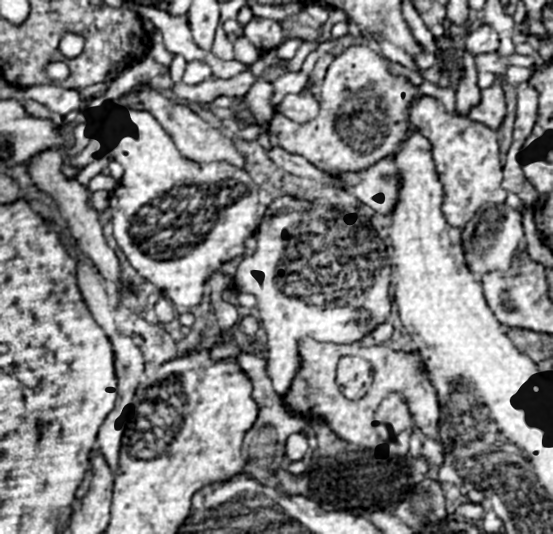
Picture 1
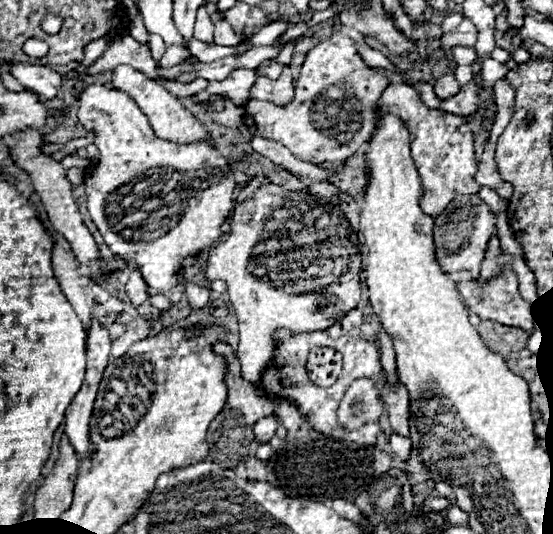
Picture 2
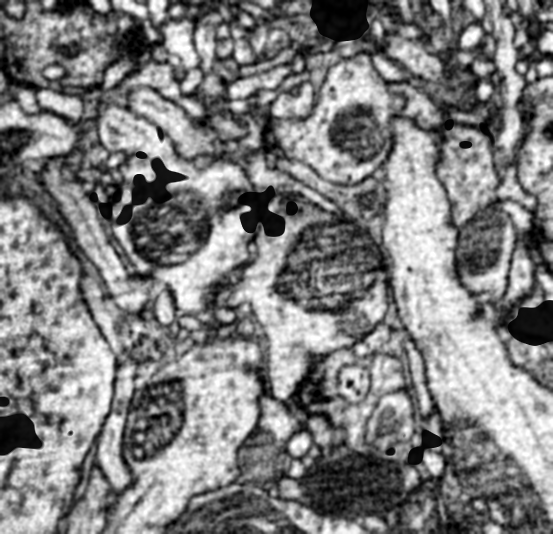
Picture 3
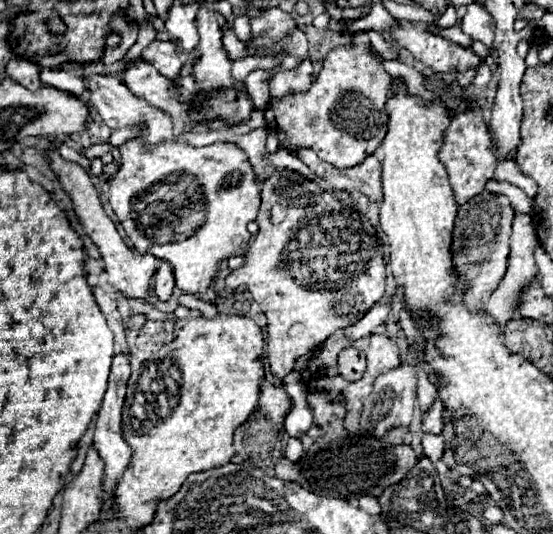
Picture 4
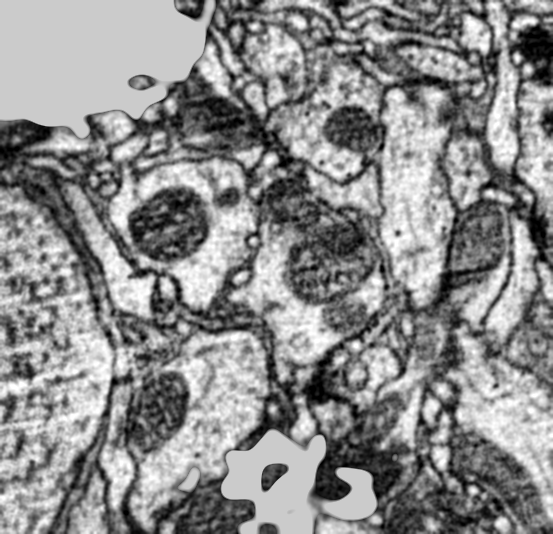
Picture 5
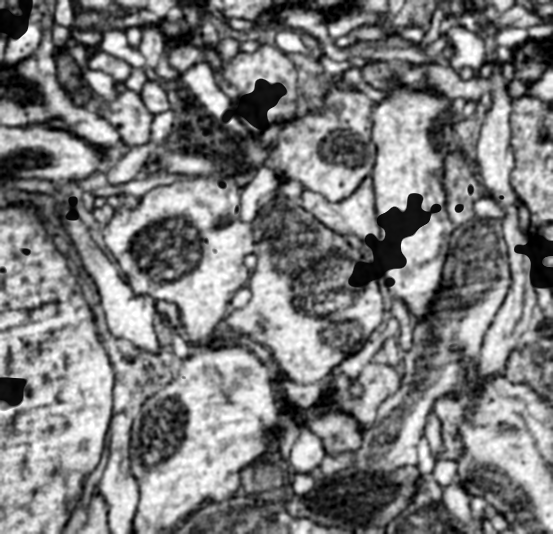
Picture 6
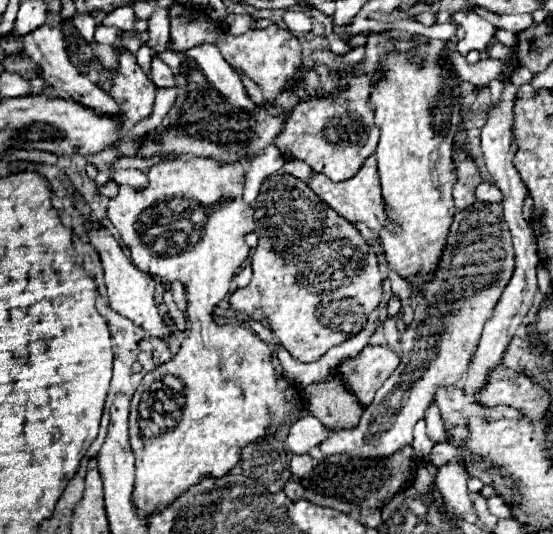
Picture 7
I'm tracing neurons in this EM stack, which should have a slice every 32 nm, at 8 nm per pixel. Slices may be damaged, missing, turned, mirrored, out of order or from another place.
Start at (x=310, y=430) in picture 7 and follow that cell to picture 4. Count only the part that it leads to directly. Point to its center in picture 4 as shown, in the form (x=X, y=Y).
(x=300, y=421)

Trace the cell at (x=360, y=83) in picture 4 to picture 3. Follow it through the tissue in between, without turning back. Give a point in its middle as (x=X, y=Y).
(x=347, y=136)

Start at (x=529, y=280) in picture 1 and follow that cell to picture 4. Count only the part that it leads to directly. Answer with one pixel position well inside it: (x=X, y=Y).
(x=536, y=305)

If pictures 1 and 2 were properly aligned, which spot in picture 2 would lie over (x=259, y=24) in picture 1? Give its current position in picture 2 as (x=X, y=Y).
(x=241, y=9)

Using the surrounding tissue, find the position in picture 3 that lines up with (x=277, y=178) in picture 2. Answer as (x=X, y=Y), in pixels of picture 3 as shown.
(x=302, y=197)

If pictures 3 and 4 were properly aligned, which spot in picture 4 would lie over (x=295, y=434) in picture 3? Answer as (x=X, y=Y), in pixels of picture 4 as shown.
(x=293, y=414)

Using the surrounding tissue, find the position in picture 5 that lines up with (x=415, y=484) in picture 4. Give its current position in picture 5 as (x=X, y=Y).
(x=421, y=495)

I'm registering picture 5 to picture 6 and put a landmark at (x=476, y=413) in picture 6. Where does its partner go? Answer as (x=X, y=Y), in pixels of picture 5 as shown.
(x=475, y=397)

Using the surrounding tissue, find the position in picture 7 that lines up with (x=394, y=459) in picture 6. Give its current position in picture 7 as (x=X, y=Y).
(x=392, y=441)

